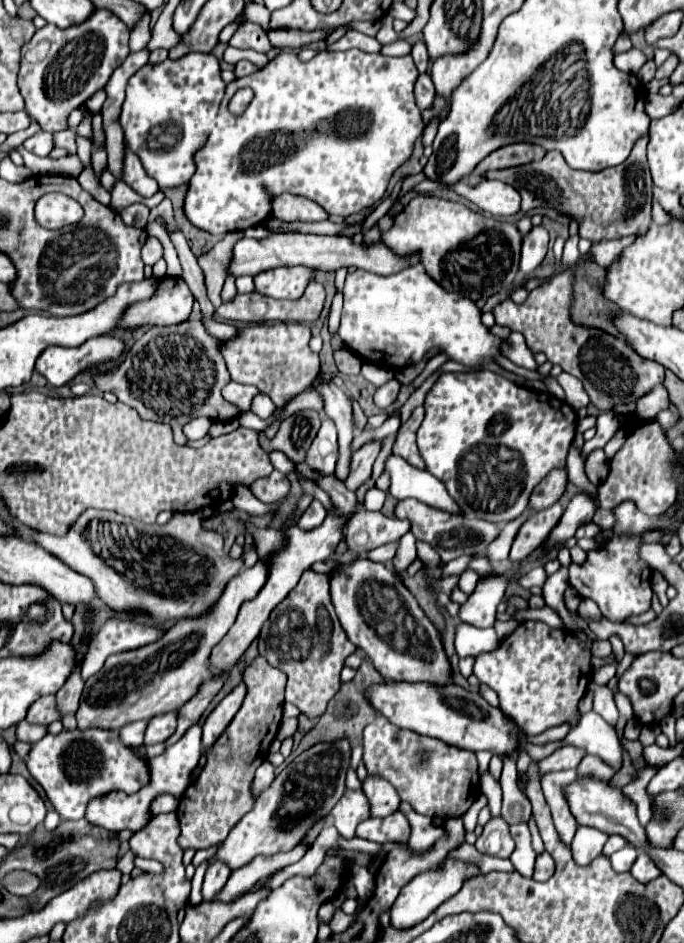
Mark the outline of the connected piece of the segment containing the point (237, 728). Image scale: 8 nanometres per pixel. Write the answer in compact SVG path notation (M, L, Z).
M259 655L245 669L243 681L247 683L249 695L245 697L229 727L221 733L217 743L205 751L207 763L201 775L187 787L179 801L179 845L183 849L207 849L221 843L221 839L225 839L225 835L229 835L229 831L233 829L233 823L237 823L237 819L241 819L241 815L245 815L255 803L249 787L257 767L265 761L269 747L277 735L283 713L287 675L281 673L277 667L269 665L267 659Z

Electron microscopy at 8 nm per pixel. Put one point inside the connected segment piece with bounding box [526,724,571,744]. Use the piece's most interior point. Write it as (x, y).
(554, 734)

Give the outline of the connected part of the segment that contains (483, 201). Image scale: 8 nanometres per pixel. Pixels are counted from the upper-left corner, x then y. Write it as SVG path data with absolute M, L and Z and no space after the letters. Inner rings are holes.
M479 181L477 185L457 183L457 187L447 187L455 191L459 197L475 203L481 211L493 217L509 217L519 211L521 197L513 187L501 181Z

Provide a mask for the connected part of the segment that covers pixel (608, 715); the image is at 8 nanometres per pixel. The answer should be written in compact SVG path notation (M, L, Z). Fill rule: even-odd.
M591 683L589 689L595 693L593 711L597 715L601 715L609 725L615 727L615 723L617 723L617 707L615 707L615 701L613 701L613 691L609 687L599 687L595 683Z

